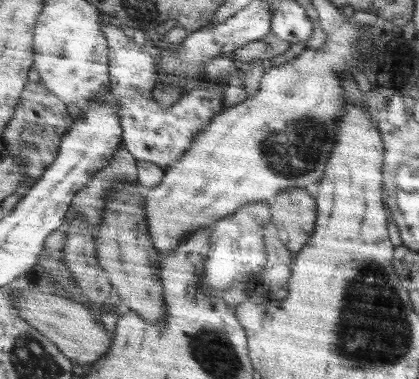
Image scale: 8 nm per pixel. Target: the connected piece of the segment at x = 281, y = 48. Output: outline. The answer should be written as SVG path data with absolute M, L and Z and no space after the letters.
M272 31L260 40L245 44L232 53L233 59L250 62L258 59L274 60L279 54L286 52L291 47L289 42L282 40Z

